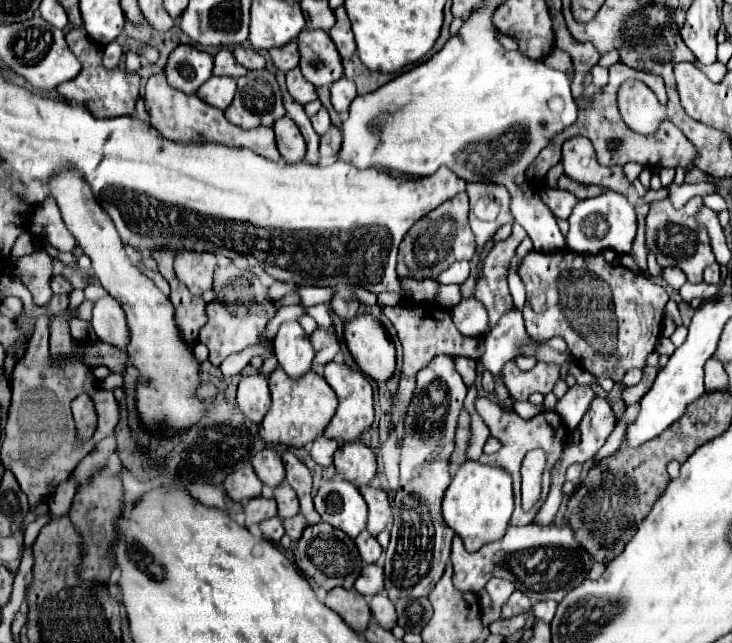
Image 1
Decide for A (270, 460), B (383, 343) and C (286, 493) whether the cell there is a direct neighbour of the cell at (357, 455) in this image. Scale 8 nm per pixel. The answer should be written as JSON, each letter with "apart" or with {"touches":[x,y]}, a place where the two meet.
{"A":"apart","B":"apart","C":"apart"}

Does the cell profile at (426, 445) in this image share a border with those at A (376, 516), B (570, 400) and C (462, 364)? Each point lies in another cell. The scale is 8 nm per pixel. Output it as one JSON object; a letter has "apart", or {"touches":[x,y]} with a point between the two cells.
{"A":{"touches":[391,509]},"B":"apart","C":{"touches":[458,373]}}

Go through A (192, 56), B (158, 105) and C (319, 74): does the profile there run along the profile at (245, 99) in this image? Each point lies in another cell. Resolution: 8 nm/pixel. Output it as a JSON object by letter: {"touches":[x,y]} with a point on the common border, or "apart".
{"A":"apart","B":{"touches":[241,127]},"C":"apart"}

